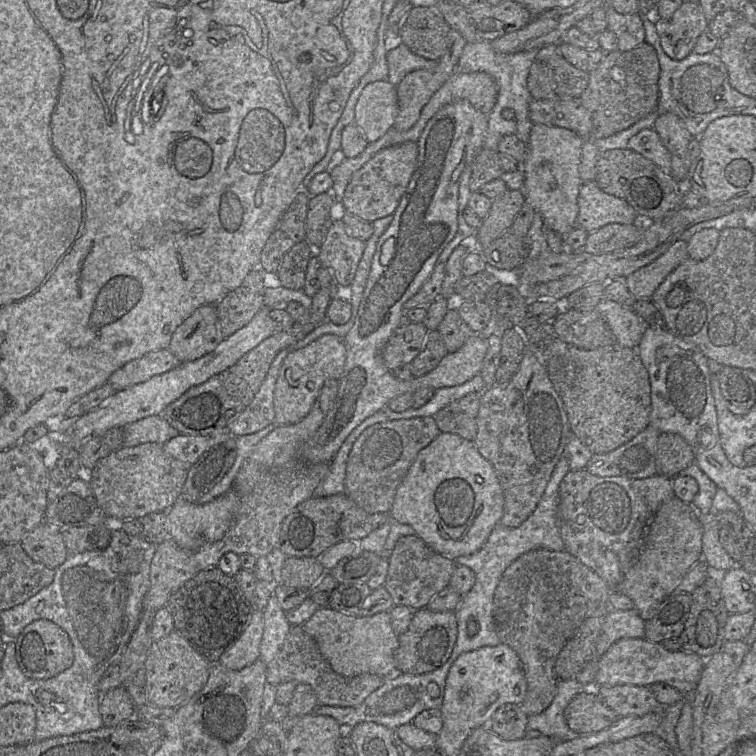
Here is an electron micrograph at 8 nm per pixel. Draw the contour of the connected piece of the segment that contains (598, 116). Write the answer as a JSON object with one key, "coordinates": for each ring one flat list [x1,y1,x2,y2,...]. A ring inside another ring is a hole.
{"coordinates":[[645,41,629,51,616,50,605,53,600,63,589,73,589,83,580,97,582,105,592,117,591,139,611,136,638,122,653,112,659,100,660,66,655,49]]}

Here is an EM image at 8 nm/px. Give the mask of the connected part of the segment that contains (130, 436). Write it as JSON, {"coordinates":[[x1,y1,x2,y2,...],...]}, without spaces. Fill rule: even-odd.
{"coordinates":[[150,415,122,427,123,446,130,447,141,443,163,445,180,433,162,415]]}

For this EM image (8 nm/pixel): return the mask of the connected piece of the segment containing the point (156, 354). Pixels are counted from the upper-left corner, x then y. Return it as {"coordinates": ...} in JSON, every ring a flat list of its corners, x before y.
{"coordinates":[[168,349,148,352,114,371,107,383,115,391,128,388,177,367,181,361]]}

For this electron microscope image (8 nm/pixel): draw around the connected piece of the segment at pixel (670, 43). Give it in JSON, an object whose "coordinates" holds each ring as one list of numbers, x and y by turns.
{"coordinates":[[685,1,670,18,658,18,655,27,665,53,681,60,693,51,697,38,708,30,708,23,698,3]]}

